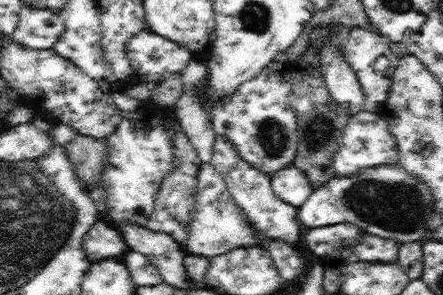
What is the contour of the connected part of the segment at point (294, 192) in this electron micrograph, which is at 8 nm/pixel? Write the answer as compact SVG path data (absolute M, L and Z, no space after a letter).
M294 166L272 174L269 179L277 197L290 203L293 207L304 204L314 190L305 171Z

